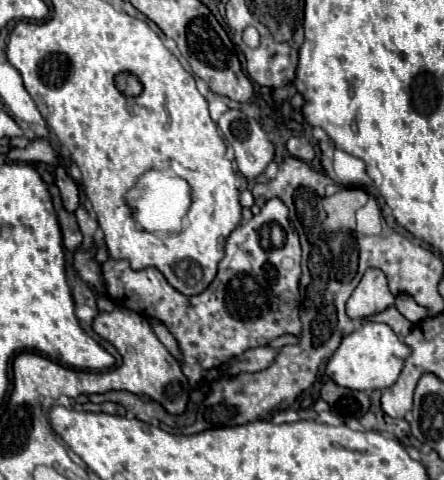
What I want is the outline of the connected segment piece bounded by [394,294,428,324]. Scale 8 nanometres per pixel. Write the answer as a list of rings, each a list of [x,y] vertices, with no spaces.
[[[398,294],[394,306],[396,306],[396,310],[400,314],[404,314],[414,324],[420,322],[420,320],[424,320],[428,316],[428,314],[424,314],[424,310],[420,310],[420,306],[416,306],[416,300],[410,294]]]

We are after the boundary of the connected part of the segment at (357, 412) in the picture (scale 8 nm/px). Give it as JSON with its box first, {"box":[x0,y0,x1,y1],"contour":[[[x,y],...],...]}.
{"box":[320,380,370,422],"contour":[[[328,380],[322,386],[320,398],[330,404],[330,410],[342,422],[348,422],[350,418],[362,418],[370,408],[370,396],[366,392],[336,386],[336,382],[332,382],[332,380]]]}

